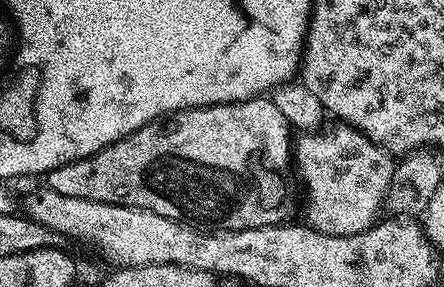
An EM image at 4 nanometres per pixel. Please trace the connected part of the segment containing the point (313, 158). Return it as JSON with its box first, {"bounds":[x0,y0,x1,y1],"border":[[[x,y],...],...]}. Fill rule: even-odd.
{"bounds":[294,123,394,236],"border":[[[341,123],[336,127],[340,128],[325,127],[301,135],[301,140],[295,141],[294,172],[296,168],[304,183],[307,227],[330,236],[353,236],[371,228],[377,219],[375,206],[364,200],[364,196],[387,197],[394,160],[365,132],[359,132],[351,124]]]}

